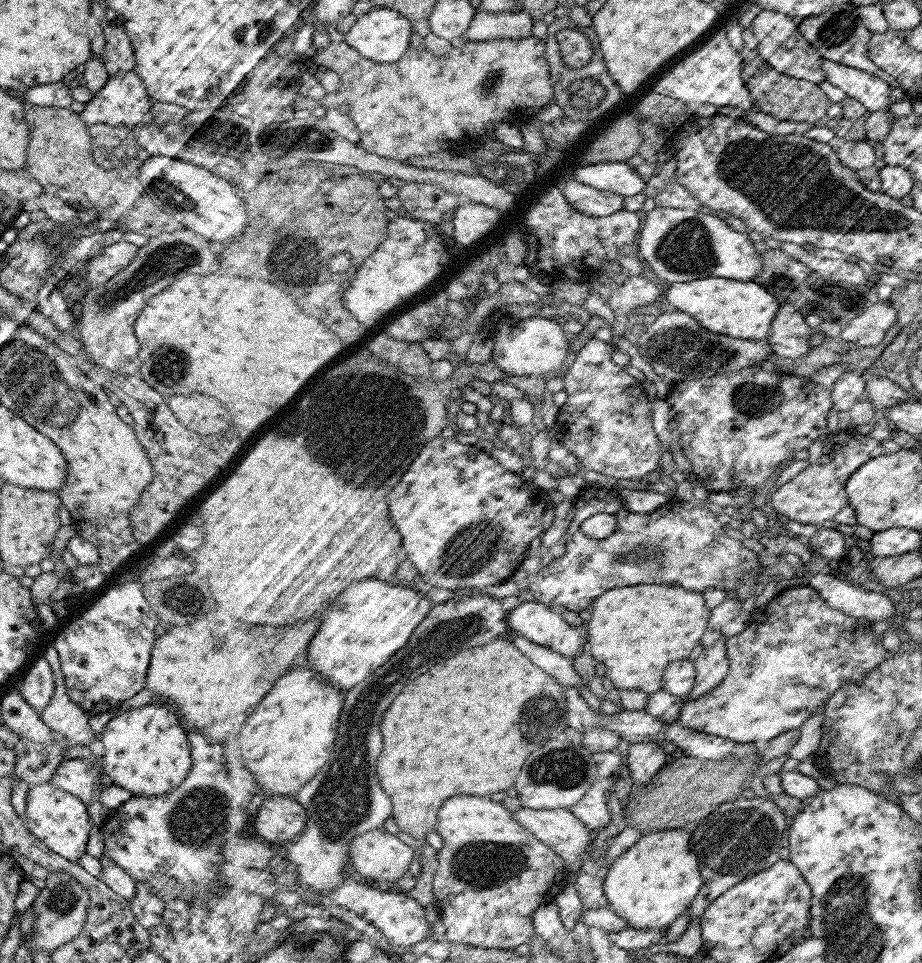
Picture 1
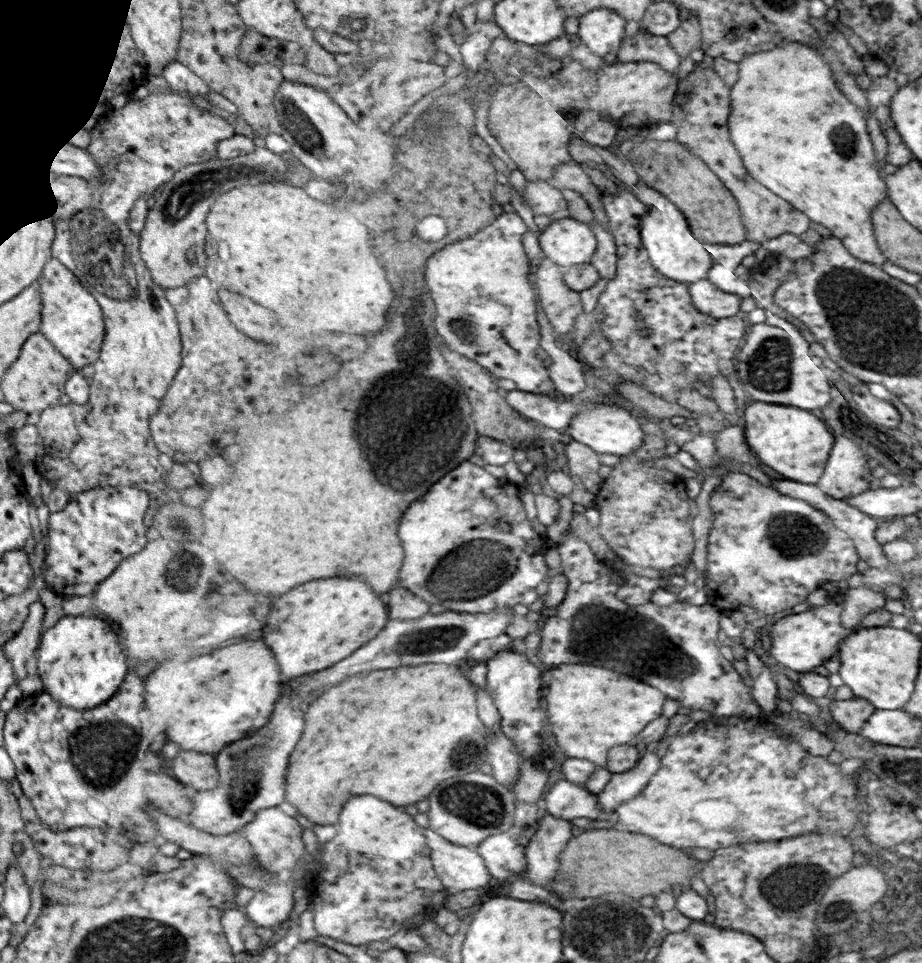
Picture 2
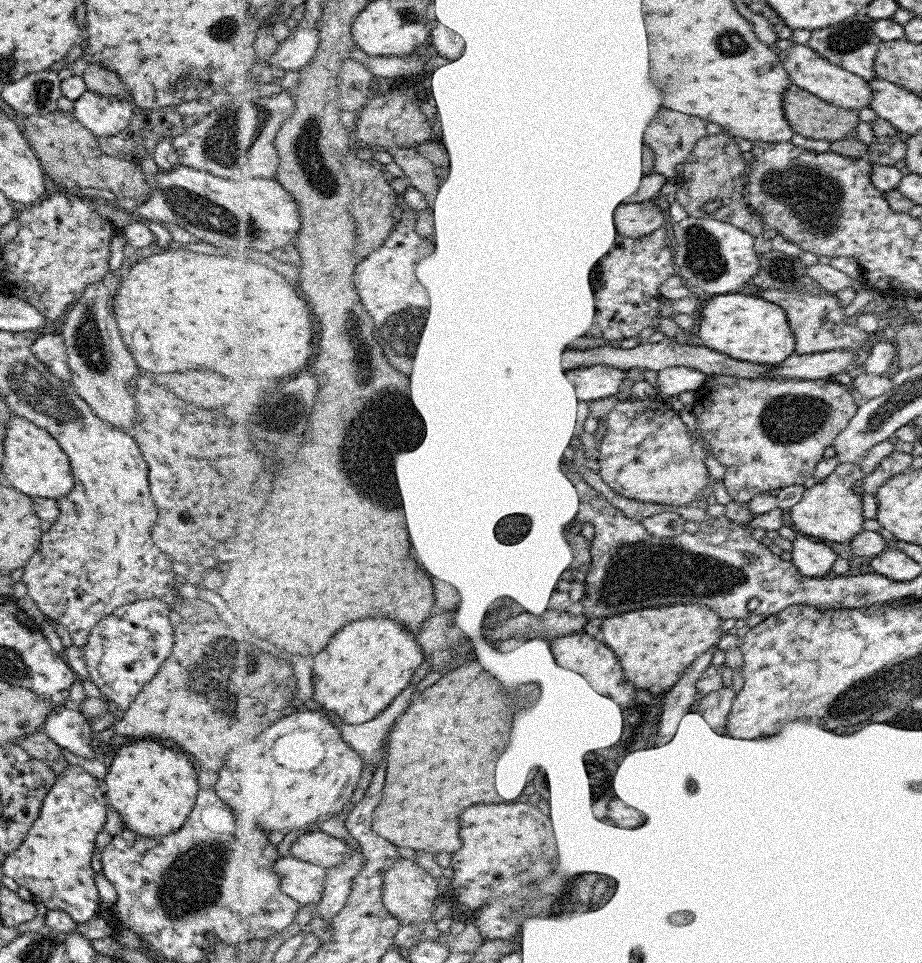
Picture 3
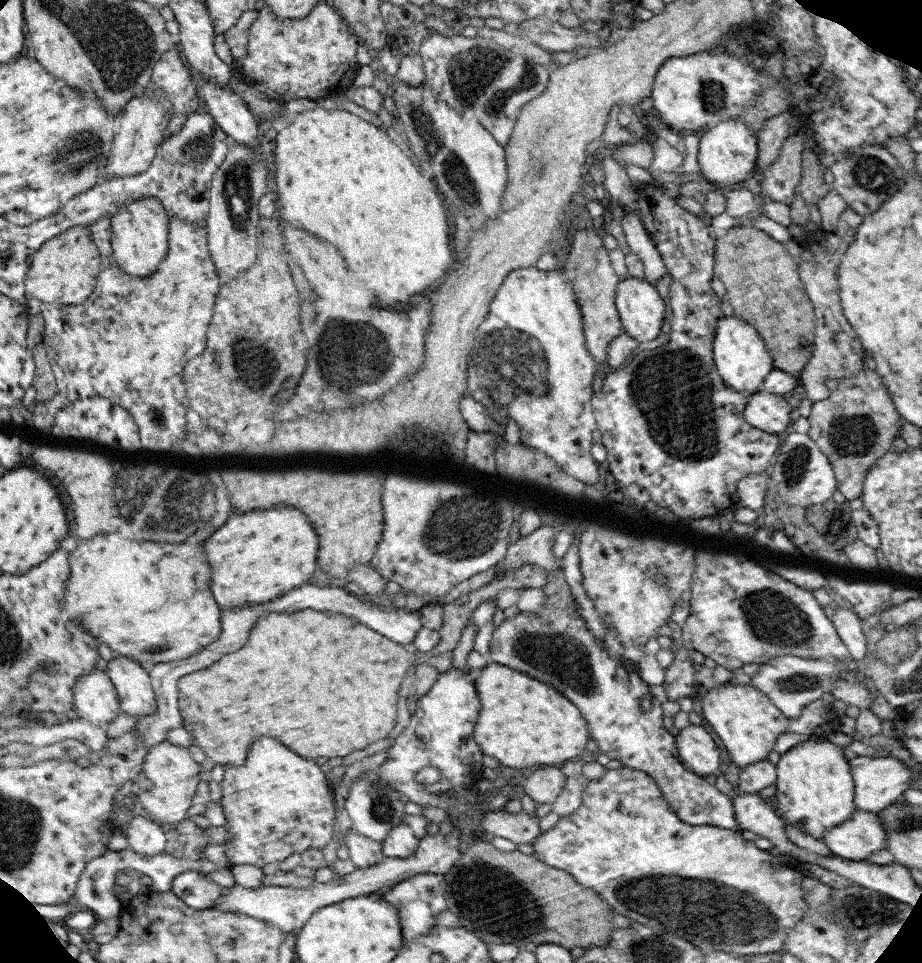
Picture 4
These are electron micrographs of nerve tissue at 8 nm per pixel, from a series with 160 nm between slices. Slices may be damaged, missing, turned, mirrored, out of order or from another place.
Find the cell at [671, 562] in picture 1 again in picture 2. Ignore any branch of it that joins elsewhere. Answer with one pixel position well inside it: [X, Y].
[672, 649]

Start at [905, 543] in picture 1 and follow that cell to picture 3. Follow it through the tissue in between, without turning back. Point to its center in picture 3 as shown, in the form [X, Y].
[894, 564]

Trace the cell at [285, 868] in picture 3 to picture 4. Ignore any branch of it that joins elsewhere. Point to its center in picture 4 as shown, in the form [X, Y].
[96, 700]

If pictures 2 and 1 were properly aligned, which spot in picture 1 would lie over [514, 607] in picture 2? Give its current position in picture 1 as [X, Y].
[534, 567]

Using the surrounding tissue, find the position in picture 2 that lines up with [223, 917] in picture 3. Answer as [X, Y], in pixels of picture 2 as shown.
[97, 819]

